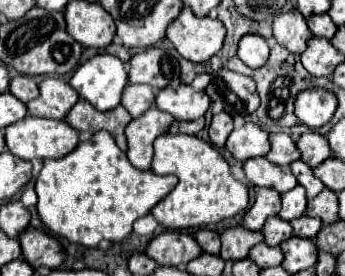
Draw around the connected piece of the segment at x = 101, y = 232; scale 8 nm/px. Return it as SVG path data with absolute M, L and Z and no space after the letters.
M97 132L91 140L79 142L67 156L43 160L43 168L35 180L35 192L39 196L37 210L43 224L53 234L73 244L95 248L99 240L125 240L133 230L133 222L149 214L175 184L177 176L157 176L151 170L133 168L111 134Z

